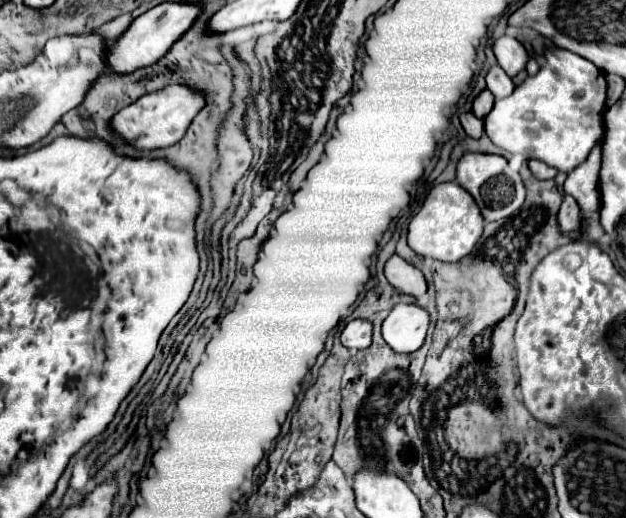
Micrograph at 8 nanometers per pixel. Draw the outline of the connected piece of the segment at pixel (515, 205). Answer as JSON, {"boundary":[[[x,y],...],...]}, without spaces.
{"boundary":[[[466,152],[456,166],[456,182],[472,194],[476,200],[484,222],[494,222],[500,218],[510,216],[516,212],[526,200],[526,188],[518,172],[510,170],[506,158],[498,154],[480,154],[480,152]]]}

